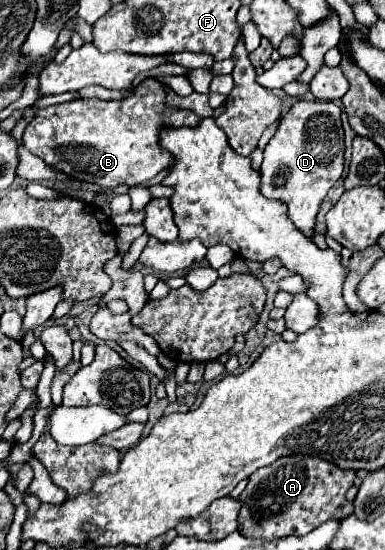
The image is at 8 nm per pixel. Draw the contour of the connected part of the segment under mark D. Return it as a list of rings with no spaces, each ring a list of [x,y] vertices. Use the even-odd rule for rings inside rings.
[[[297,101],[265,147],[265,159],[259,169],[261,193],[269,199],[281,199],[289,211],[287,217],[295,227],[311,235],[315,227],[315,215],[323,203],[327,191],[343,173],[343,127],[341,109],[333,101]]]

